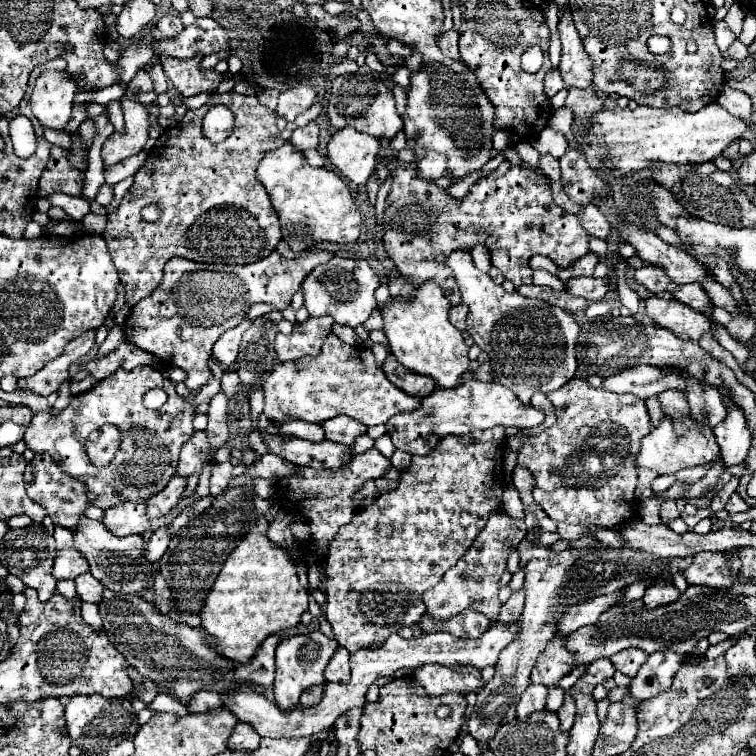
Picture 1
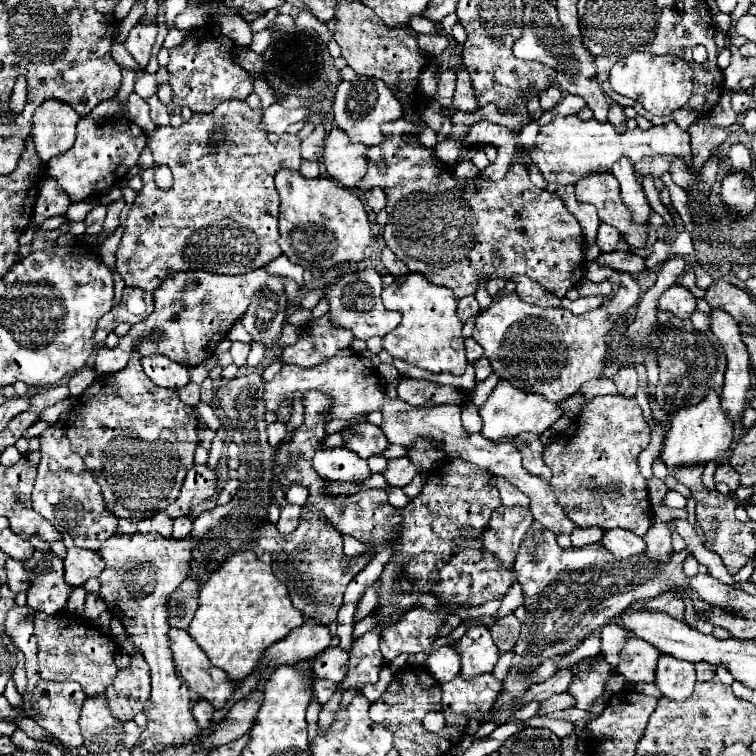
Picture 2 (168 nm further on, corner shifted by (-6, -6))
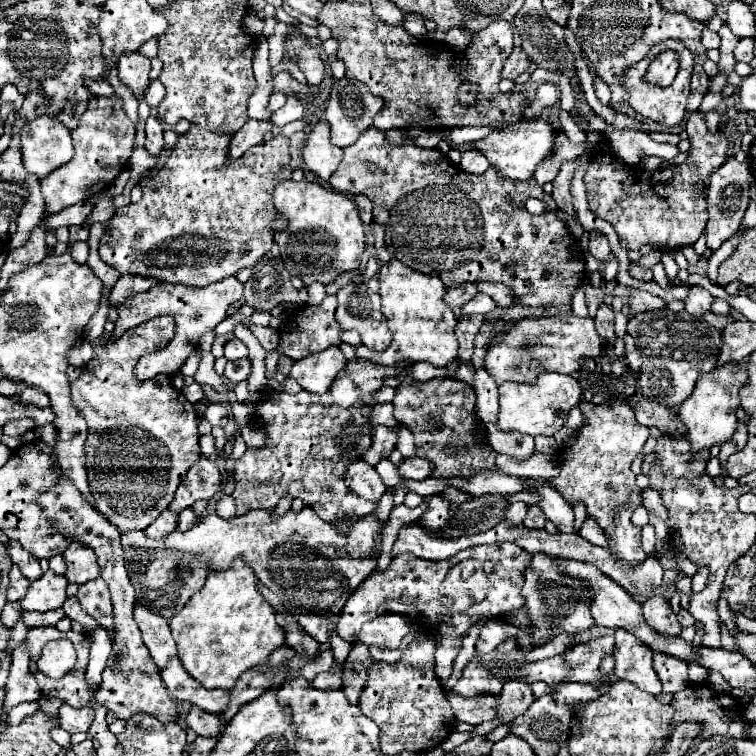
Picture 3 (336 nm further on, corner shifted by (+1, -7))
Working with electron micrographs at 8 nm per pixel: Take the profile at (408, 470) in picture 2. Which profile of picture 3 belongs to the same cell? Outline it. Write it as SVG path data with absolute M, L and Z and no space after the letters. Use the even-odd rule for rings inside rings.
M418 456L414 458L404 458L396 464L400 476L404 480L424 480L430 476L430 462L428 460L422 460Z

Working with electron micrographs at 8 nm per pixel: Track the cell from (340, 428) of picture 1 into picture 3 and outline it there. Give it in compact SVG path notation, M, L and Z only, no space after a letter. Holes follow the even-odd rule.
M376 426L372 428L372 444L364 454L364 460L370 466L376 466L382 458L388 458L388 454L394 450L394 432L390 432L390 428L386 426Z

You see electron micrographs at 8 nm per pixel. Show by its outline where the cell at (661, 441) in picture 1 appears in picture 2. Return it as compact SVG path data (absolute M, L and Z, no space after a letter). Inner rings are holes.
M709 389L697 405L689 405L673 415L673 427L667 433L661 459L671 469L683 465L697 465L703 461L721 461L727 455L731 441L733 441L733 423L729 423L729 419L725 419L725 413L721 411L721 395Z

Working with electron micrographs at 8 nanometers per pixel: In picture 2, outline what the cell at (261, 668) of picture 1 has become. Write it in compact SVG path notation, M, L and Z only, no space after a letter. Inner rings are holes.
M305 619L305 623L299 629L293 629L285 639L269 647L259 663L267 667L277 667L279 663L295 663L299 659L317 655L329 645L331 645L329 627L315 619Z

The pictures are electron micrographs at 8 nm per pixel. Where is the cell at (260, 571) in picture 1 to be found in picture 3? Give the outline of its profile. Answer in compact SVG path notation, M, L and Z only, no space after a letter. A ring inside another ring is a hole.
M242 558L234 560L228 570L210 572L204 588L170 620L170 628L182 666L204 688L230 690L242 672L264 664L272 650L284 644L284 630L260 594L256 574Z

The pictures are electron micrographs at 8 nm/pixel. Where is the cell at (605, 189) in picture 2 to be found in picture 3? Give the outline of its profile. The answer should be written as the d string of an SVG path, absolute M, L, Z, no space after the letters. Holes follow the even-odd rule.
M700 112L690 114L686 132L690 136L690 156L684 164L678 166L676 178L660 184L654 182L652 174L642 170L640 166L624 166L622 170L614 168L615 155L611 150L598 148L592 151L594 162L586 170L584 184L586 184L586 194L588 194L588 206L590 210L610 222L620 238L620 244L626 250L640 250L644 244L654 244L654 248L682 248L688 244L694 244L708 220L706 212L706 200L702 194L694 194L694 186L702 190L702 186L708 182L708 176L712 170L716 170L722 162L726 162L728 154L728 140L724 138L722 132L710 134L706 130L706 122Z

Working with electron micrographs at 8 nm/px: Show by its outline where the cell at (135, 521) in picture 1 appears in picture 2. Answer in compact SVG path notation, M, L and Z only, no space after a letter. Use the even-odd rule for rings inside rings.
M159 511L155 517L139 521L137 531L139 533L159 533L159 535L169 537L173 533L173 519L165 511Z

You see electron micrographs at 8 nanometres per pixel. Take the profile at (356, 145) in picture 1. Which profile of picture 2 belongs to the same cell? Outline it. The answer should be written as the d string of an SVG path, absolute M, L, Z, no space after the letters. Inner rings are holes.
M333 127L323 145L323 165L331 179L339 181L343 187L353 189L357 181L365 175L367 147L361 143L349 143L349 137L339 127Z

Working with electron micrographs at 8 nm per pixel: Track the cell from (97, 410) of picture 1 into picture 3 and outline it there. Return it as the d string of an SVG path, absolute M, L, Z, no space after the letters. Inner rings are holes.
M170 316L154 318L136 328L130 328L116 342L106 340L104 344L96 346L94 356L82 368L80 378L70 384L72 402L88 424L88 438L84 450L94 506L112 524L116 524L122 534L130 530L144 530L146 526L150 526L158 518L158 514L168 508L178 484L202 456L198 446L198 414L194 404L190 404L186 396L172 386L170 376L158 374L150 380L140 382L134 372L134 366L140 356L162 350L170 342L170 336L174 336L174 320L170 320Z

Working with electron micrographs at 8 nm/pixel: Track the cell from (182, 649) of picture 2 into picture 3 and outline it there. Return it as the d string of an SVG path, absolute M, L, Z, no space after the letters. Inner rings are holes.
M142 604L134 606L134 620L142 632L142 640L148 646L158 668L164 668L172 658L178 658L178 648L172 638L168 620L148 612Z

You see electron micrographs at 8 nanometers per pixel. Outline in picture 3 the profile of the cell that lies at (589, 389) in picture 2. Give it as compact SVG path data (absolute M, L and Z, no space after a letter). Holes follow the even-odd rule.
M544 372L538 376L536 384L514 384L504 382L500 384L500 412L498 412L498 430L502 432L522 432L530 436L552 436L560 430L568 418L568 412L582 400L580 384L566 374Z

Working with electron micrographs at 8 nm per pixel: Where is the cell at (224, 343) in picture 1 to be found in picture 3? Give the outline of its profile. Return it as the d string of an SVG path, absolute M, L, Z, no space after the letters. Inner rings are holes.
M232 338L226 342L224 346L224 356L228 360L242 360L242 358L248 358L248 348L244 342L240 342L238 338Z

